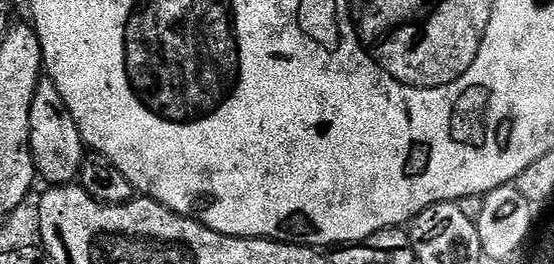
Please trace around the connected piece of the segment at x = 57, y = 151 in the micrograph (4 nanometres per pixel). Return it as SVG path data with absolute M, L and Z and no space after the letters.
M48 77L37 80L37 88L31 101L29 147L33 151L33 165L37 174L42 180L46 179L46 184L69 185L78 178L87 148L81 141L77 122L71 117L59 89Z

